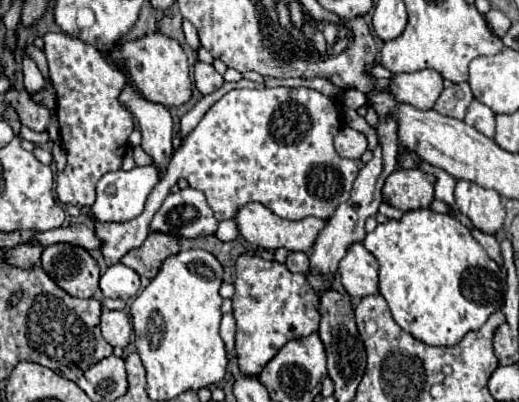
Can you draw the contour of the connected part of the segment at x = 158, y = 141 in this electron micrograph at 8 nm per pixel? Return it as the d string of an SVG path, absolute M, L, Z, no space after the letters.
M132 83L122 91L120 103L138 119L142 129L142 149L152 157L158 175L166 175L166 167L172 159L172 117L168 109L140 97Z

